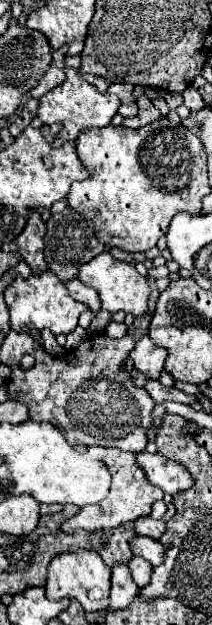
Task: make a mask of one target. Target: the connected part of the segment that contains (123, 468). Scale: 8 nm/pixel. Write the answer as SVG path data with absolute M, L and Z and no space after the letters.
M90 447L90 451L96 451L96 455L112 471L112 487L110 487L110 493L108 493L108 497L102 503L82 507L78 515L74 515L72 519L68 519L62 525L62 531L64 533L72 533L76 529L86 529L86 531L112 529L112 527L124 525L128 521L136 521L136 519L140 519L144 515L150 515L154 501L160 501L162 495L164 495L164 491L160 491L160 487L154 487L152 483L148 483L144 471L136 463L136 455L134 453L128 453L128 451L104 449L104 447Z

